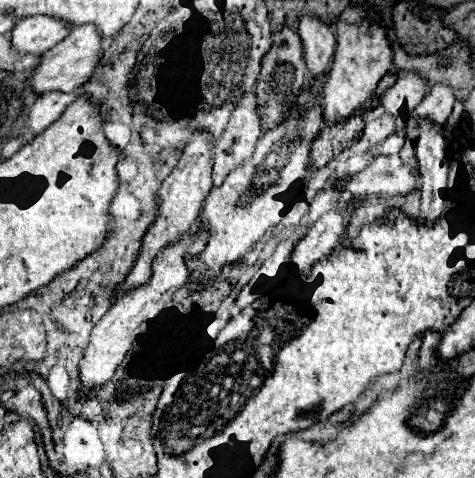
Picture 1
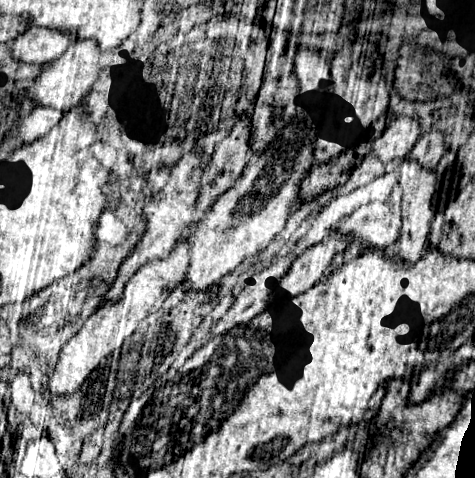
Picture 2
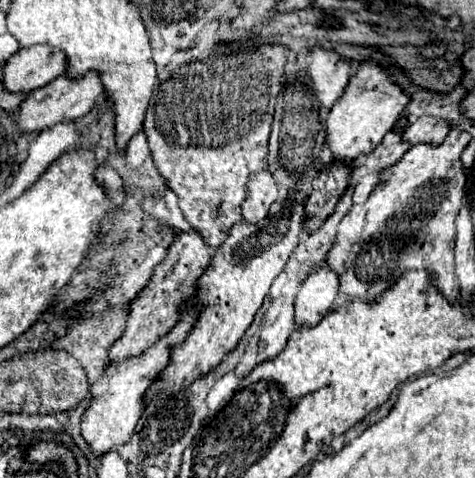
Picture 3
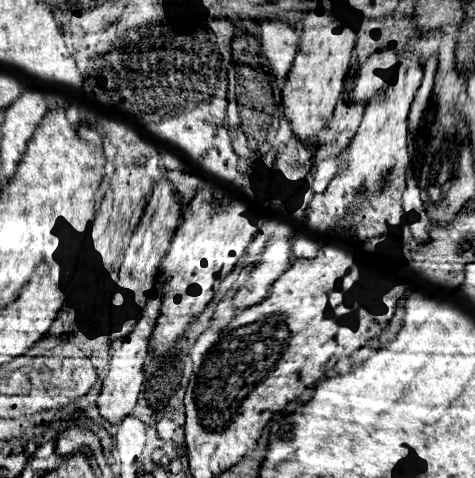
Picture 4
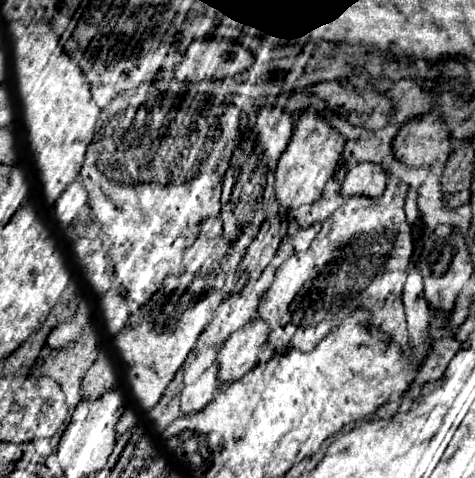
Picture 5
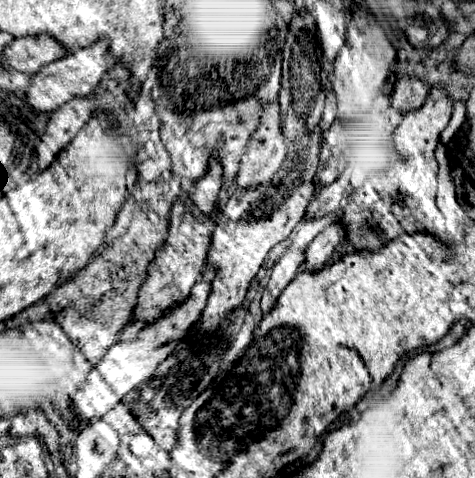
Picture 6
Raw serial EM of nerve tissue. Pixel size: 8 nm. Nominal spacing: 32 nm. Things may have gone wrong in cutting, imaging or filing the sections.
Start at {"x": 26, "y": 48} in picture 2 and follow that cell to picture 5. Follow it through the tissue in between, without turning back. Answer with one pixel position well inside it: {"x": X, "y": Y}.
{"x": 0, "y": 107}

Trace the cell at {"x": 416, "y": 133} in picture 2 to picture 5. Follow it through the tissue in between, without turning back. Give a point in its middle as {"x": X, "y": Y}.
{"x": 369, "y": 179}

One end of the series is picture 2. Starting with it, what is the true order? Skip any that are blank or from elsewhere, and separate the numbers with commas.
2, 1, 6, 4, 3, 5

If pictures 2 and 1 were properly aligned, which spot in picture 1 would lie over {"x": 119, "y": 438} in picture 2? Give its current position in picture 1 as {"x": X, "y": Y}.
{"x": 161, "y": 414}

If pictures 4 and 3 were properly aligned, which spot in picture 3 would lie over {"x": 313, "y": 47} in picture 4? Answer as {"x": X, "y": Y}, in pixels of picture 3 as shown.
{"x": 367, "y": 85}

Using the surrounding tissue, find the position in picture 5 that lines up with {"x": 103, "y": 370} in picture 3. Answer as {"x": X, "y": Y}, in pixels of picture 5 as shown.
{"x": 84, "y": 396}

